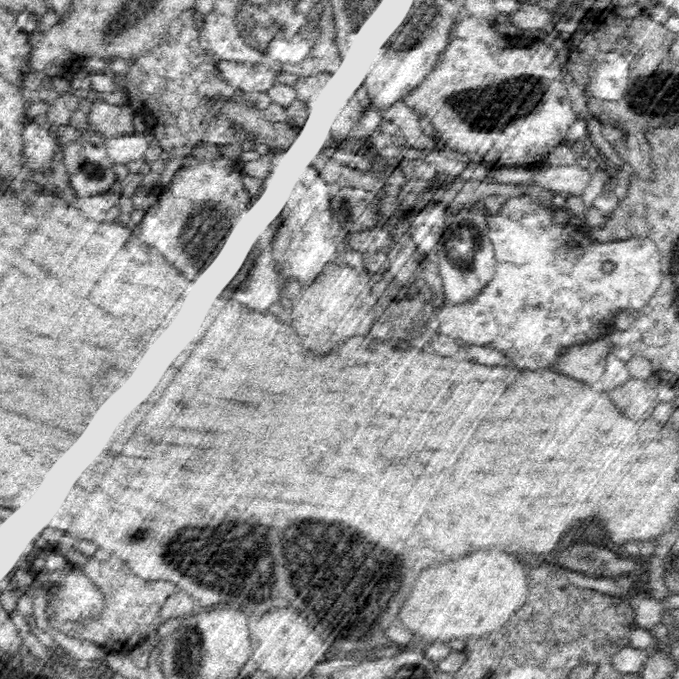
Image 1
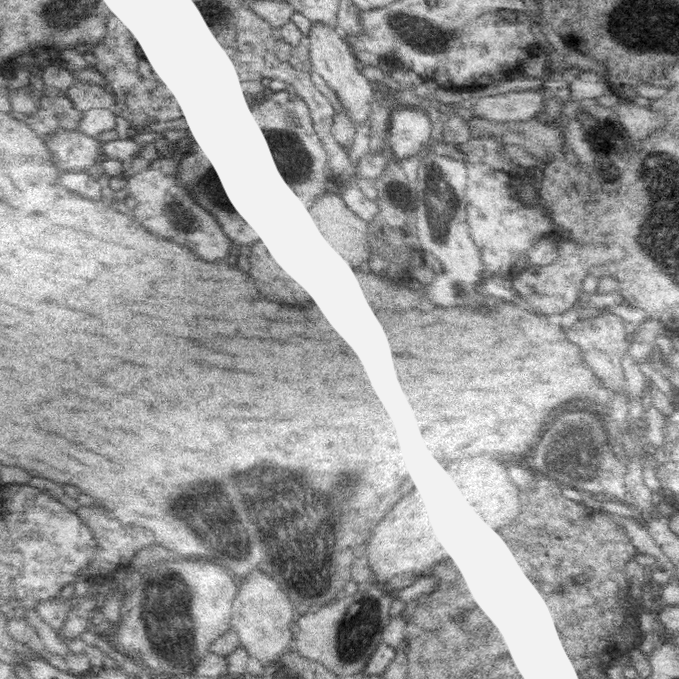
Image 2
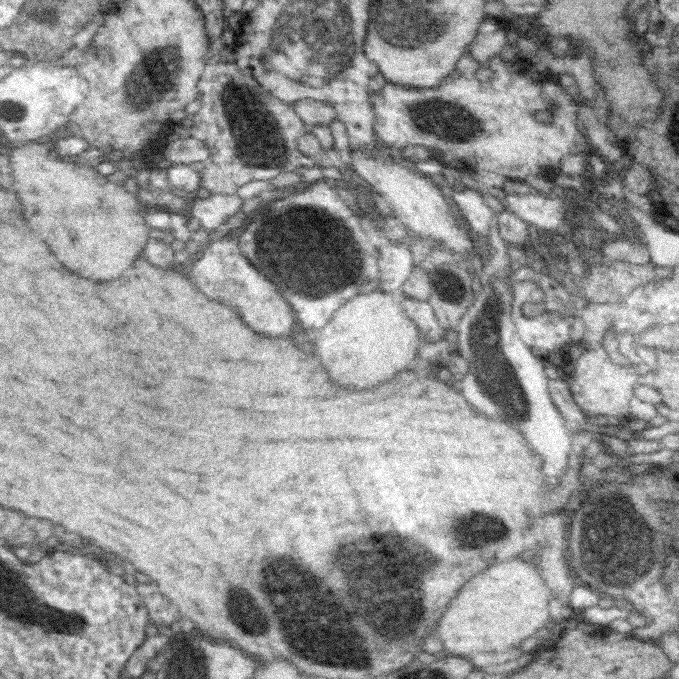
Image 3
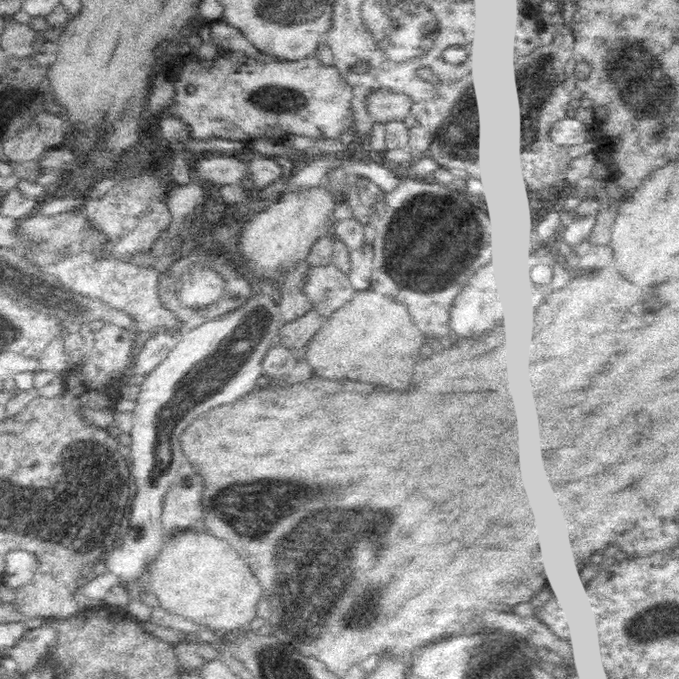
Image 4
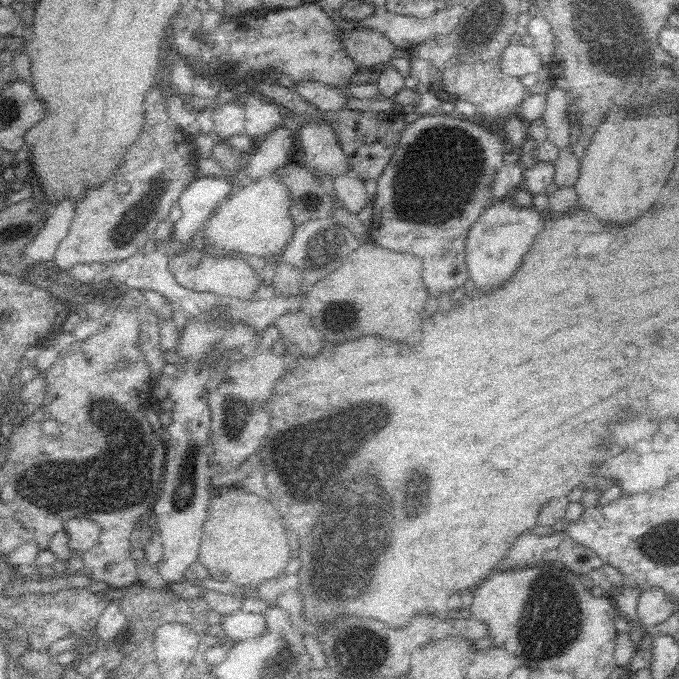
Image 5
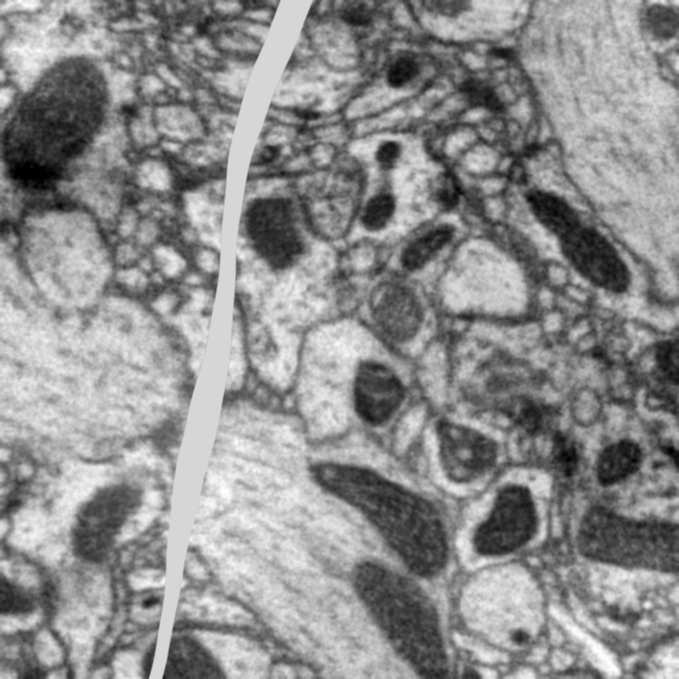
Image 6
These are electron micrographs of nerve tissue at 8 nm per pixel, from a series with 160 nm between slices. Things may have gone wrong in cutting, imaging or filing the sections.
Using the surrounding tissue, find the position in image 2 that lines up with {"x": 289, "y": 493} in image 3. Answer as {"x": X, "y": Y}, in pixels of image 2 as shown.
{"x": 251, "y": 418}

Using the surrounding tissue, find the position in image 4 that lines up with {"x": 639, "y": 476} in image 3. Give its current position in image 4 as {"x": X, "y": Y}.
{"x": 68, "y": 439}

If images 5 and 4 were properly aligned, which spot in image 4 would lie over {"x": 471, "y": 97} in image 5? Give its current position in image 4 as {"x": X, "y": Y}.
{"x": 471, "y": 168}

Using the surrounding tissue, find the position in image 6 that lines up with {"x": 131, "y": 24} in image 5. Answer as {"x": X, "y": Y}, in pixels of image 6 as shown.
{"x": 575, "y": 87}

